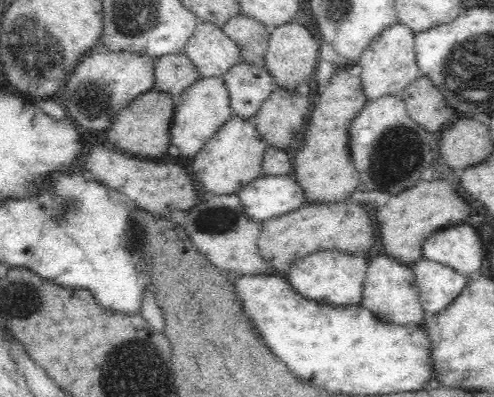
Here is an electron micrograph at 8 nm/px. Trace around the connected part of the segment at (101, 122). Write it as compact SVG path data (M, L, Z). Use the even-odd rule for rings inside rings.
M129 51L86 53L66 79L63 99L67 116L82 130L107 130L114 113L153 89L156 62L154 57Z

